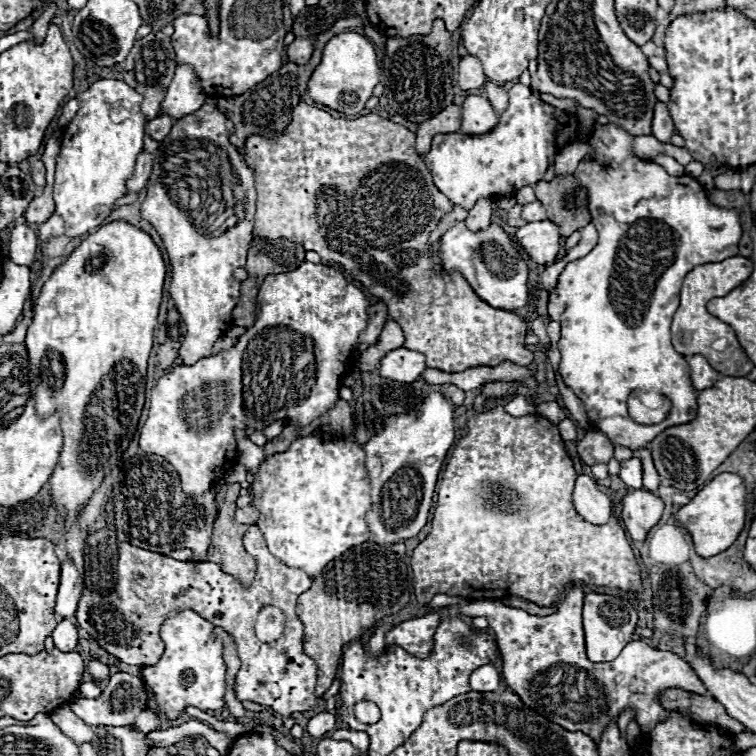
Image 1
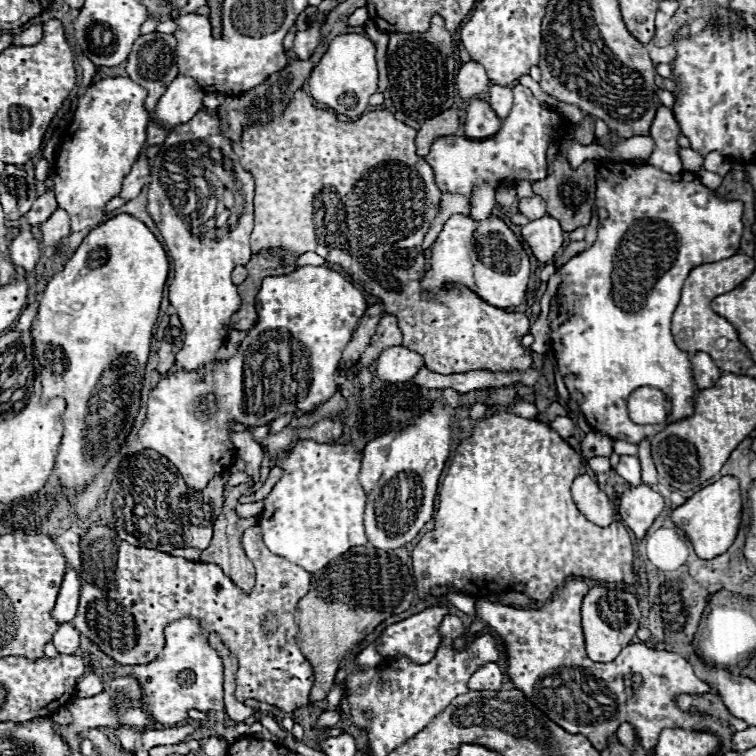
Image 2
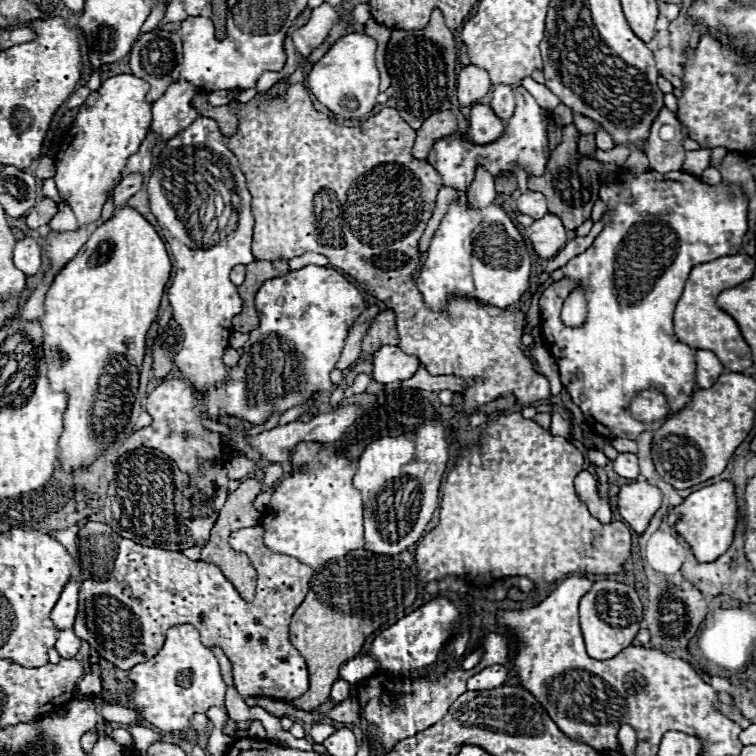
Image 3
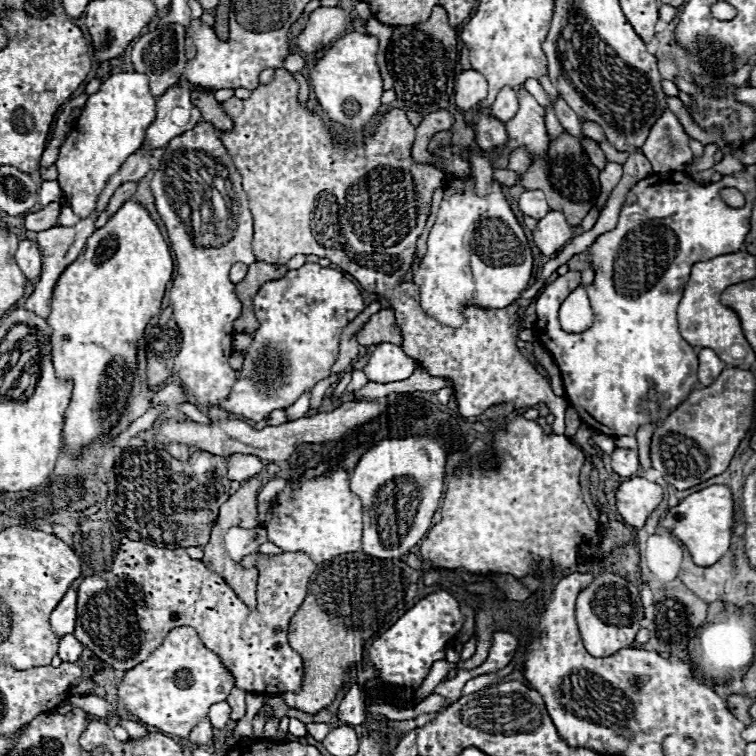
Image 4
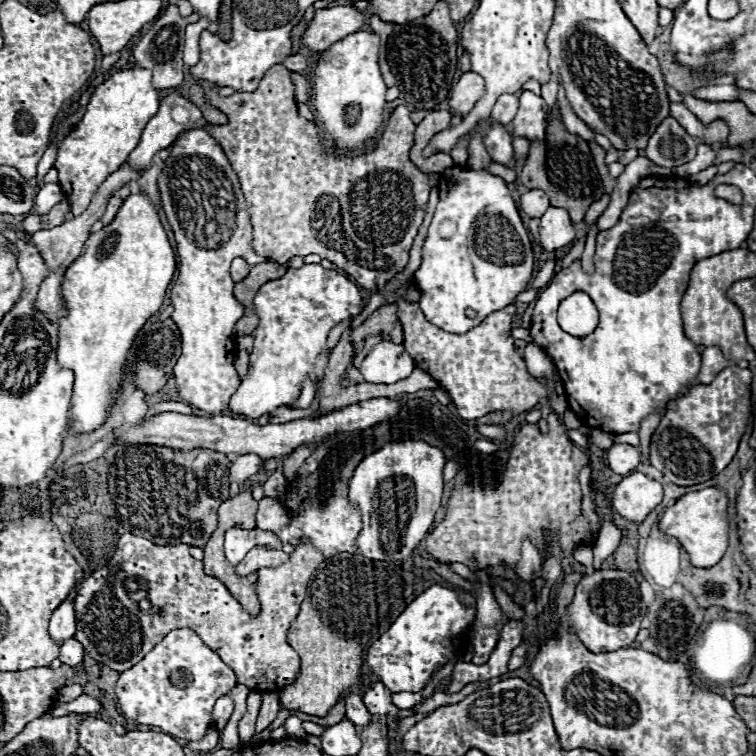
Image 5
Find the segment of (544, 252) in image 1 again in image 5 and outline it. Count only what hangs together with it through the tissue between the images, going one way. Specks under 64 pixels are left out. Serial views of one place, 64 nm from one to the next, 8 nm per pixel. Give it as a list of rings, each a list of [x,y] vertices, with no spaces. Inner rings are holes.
[[[550,206],[540,218],[540,242],[544,250],[554,252],[556,248],[568,246],[576,240],[574,222],[568,216],[568,210]]]

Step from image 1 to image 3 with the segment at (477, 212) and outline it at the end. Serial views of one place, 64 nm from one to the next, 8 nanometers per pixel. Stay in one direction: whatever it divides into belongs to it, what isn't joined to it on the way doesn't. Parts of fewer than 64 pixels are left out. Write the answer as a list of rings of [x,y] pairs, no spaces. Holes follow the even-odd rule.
[[[476,168],[476,176],[472,180],[472,184],[466,190],[468,200],[472,200],[472,204],[484,208],[490,202],[494,202],[496,198],[496,190],[494,190],[494,176],[490,172],[484,172],[484,168]]]

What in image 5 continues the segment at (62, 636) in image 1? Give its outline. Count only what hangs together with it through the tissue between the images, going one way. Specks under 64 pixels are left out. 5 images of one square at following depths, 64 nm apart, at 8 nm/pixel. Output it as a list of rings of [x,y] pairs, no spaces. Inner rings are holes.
[[[70,638],[60,646],[60,662],[62,664],[68,664],[68,666],[76,668],[78,664],[82,664],[82,660],[84,660],[84,648],[78,640]]]

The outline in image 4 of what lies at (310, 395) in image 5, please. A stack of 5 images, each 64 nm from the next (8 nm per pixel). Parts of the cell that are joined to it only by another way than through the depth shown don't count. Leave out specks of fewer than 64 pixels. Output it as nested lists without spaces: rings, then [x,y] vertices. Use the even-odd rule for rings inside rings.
[[[304,392],[292,406],[288,406],[286,408],[286,414],[288,414],[288,418],[292,420],[296,420],[296,418],[302,418],[302,416],[306,416],[306,412],[308,412],[308,404],[310,404],[310,392]]]

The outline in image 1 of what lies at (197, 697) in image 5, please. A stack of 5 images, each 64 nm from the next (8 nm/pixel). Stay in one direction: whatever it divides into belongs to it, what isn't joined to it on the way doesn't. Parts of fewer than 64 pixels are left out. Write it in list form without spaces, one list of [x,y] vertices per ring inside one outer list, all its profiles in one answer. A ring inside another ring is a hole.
[[[184,610],[170,616],[160,630],[166,650],[158,664],[140,668],[140,678],[150,688],[156,700],[156,712],[166,720],[176,720],[182,716],[186,706],[196,706],[200,710],[220,710],[224,708],[224,676],[226,666],[222,660],[222,642],[212,636],[212,624],[206,622],[192,610]]]

